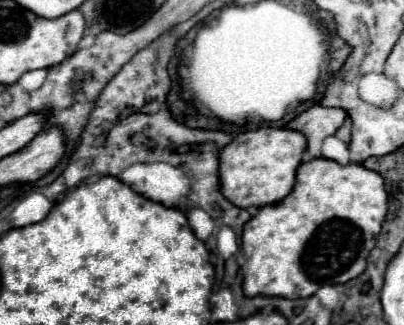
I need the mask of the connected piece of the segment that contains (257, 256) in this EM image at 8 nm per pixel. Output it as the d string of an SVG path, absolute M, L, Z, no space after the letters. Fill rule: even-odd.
M313 158L297 168L295 188L277 204L259 208L259 212L243 226L241 250L247 260L243 292L245 296L285 296L307 298L325 284L343 284L357 278L365 270L367 256L375 246L381 224L387 214L387 192L383 178L361 164L341 166L335 160Z

